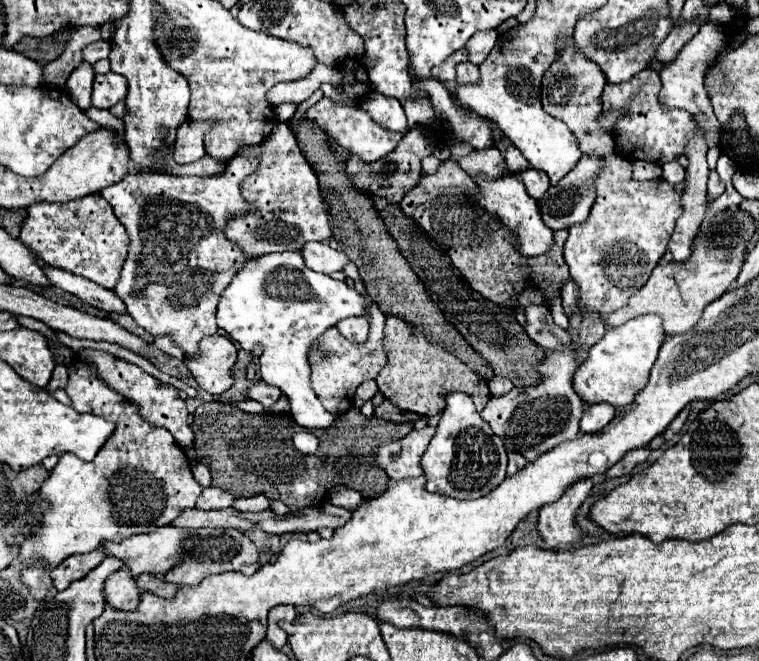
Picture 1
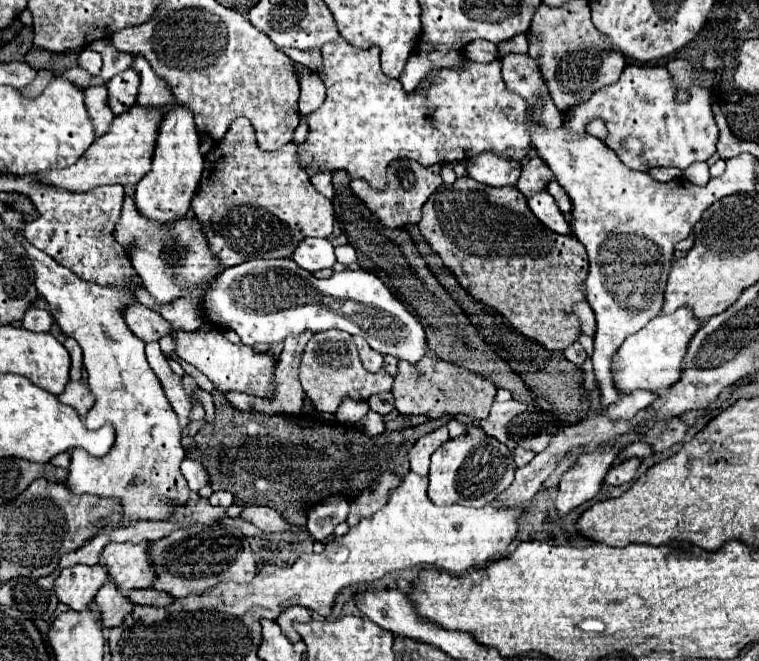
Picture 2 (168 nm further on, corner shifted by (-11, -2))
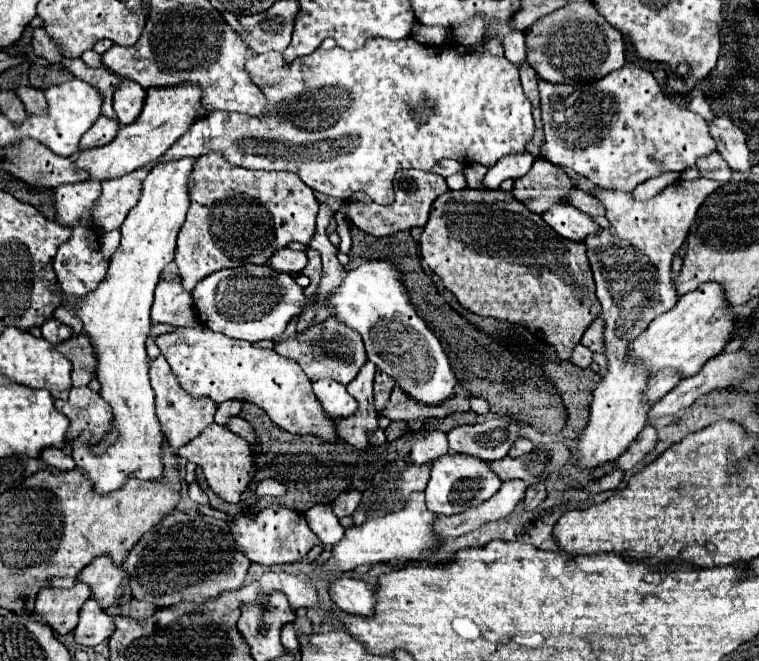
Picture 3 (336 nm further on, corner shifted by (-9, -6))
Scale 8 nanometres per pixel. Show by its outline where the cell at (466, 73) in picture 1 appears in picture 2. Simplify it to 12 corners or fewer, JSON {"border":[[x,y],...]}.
{"border":[[379,47],[321,49],[303,115],[307,175],[375,191],[399,157],[429,167],[527,157],[529,103],[501,61],[405,93]]}

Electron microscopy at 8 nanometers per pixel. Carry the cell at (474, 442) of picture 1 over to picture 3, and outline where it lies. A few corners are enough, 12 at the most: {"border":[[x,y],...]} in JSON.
{"border":[[447,453],[431,463],[427,509],[457,515],[493,497],[489,461]]}

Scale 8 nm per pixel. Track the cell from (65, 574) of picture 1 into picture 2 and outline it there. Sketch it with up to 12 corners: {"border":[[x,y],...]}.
{"border":[[99,565],[61,569],[55,593],[85,611],[105,581]]}

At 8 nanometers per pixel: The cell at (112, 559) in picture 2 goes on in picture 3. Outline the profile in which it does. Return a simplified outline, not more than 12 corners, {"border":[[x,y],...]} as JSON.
{"border":[[107,555],[77,579],[103,609],[129,603],[129,573]]}

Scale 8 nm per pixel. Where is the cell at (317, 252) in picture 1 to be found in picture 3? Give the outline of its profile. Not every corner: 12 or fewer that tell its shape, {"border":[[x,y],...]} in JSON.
{"border":[[281,249],[269,267],[281,273],[301,273],[307,251]]}

